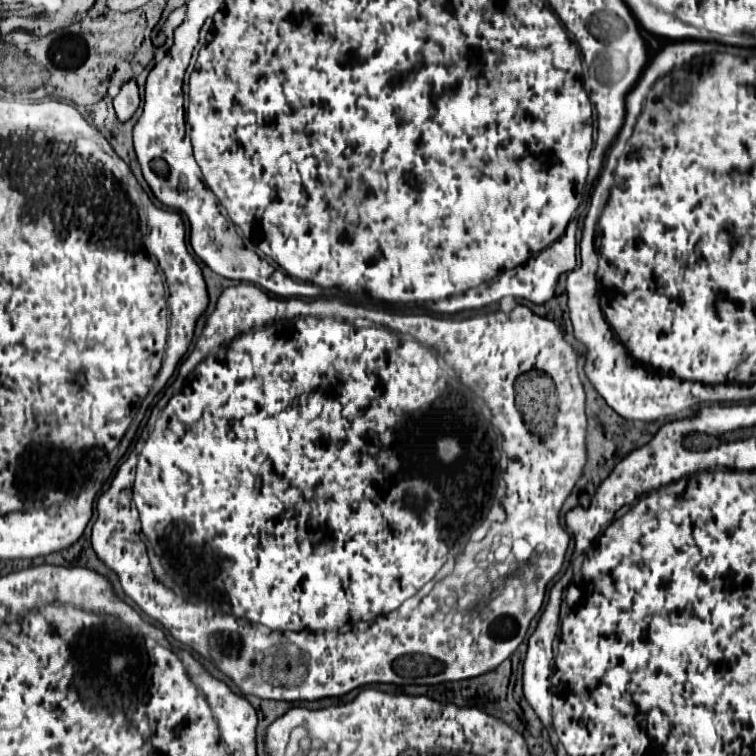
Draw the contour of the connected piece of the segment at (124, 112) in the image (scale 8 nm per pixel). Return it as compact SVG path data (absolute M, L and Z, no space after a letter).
M131 78L129 82L125 82L121 86L121 90L117 92L117 96L113 98L113 106L115 106L117 118L121 122L125 122L127 118L133 116L133 112L139 106L139 86L137 86L137 80L135 78Z

